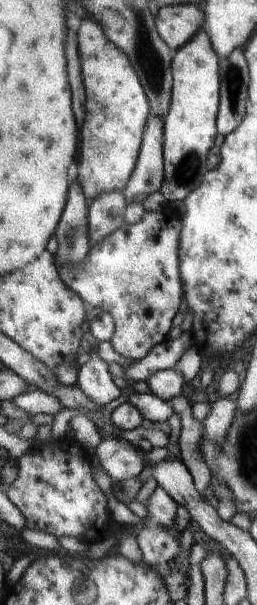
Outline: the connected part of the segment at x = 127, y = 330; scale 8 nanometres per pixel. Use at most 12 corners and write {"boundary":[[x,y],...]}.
{"boundary":[[166,201],[60,278],[138,361],[173,338],[185,210]]}

